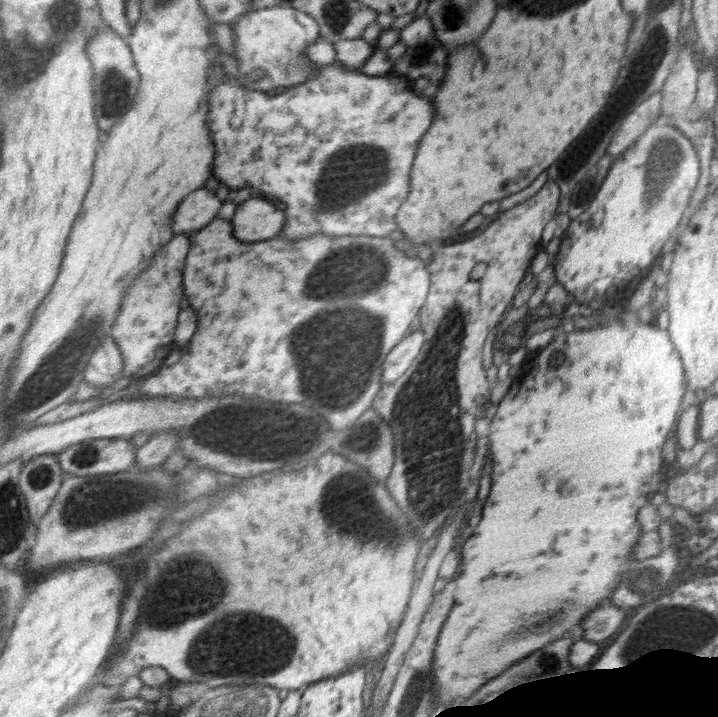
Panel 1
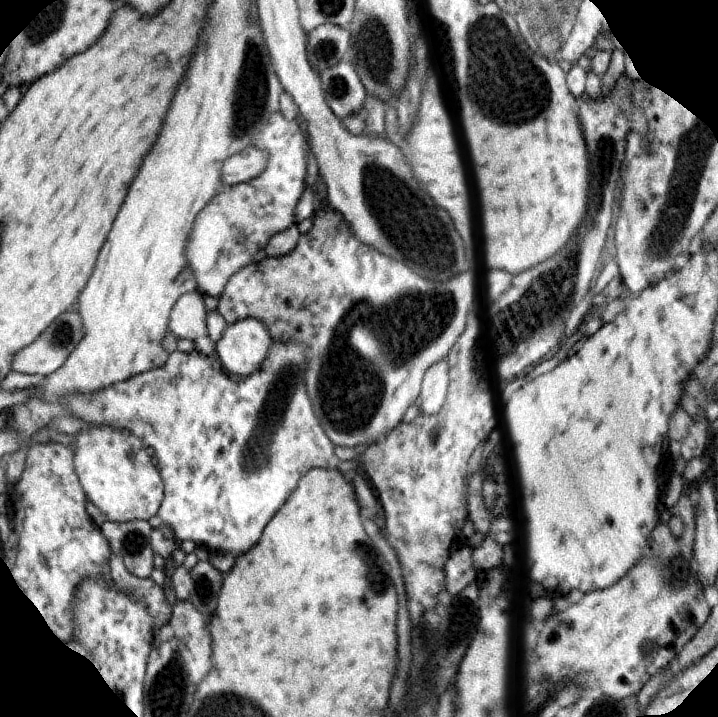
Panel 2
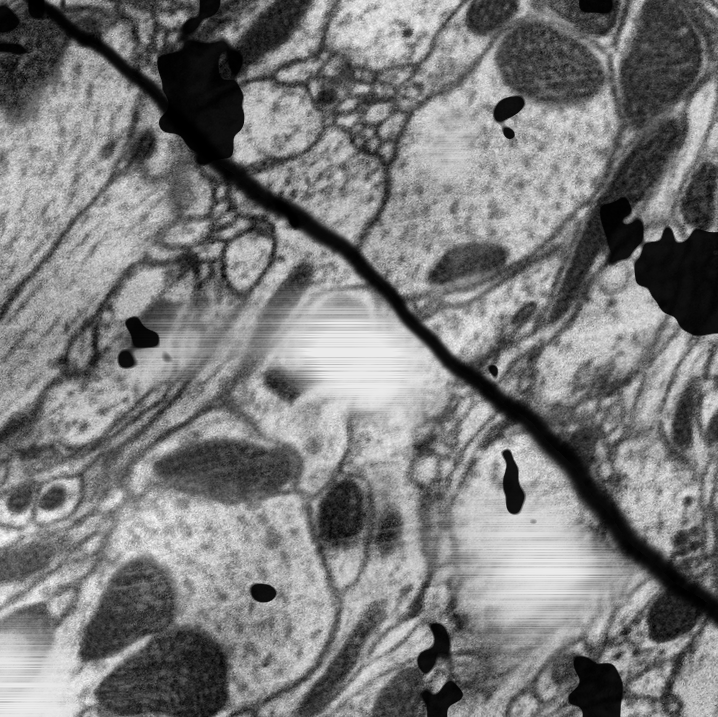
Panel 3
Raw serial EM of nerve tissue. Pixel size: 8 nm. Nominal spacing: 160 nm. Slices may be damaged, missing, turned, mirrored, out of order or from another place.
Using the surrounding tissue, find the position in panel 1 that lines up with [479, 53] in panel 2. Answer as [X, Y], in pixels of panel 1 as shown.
[208, 643]

